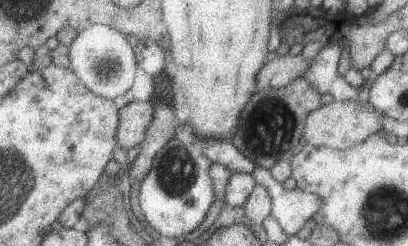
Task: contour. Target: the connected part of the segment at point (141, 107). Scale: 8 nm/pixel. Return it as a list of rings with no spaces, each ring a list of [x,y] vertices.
[[[133,101],[120,107],[117,111],[119,122],[116,130],[116,147],[122,150],[138,147],[144,139],[146,127],[152,121],[153,104],[150,101]]]

